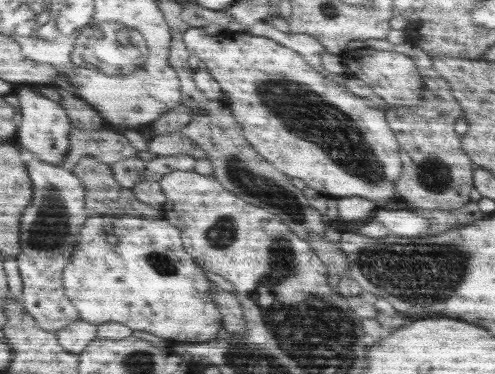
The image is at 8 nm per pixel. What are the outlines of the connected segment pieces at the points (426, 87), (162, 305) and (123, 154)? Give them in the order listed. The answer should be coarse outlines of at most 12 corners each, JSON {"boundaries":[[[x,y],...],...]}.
{"boundaries":[[[368,38],[423,78],[422,104],[390,106],[402,163],[394,188],[408,206],[470,201],[474,164],[463,118],[431,58],[410,42]],[[96,215],[64,272],[89,324],[223,328],[166,219]],[[73,127],[60,164],[71,169],[85,156],[106,165],[136,157],[123,134]]]}

